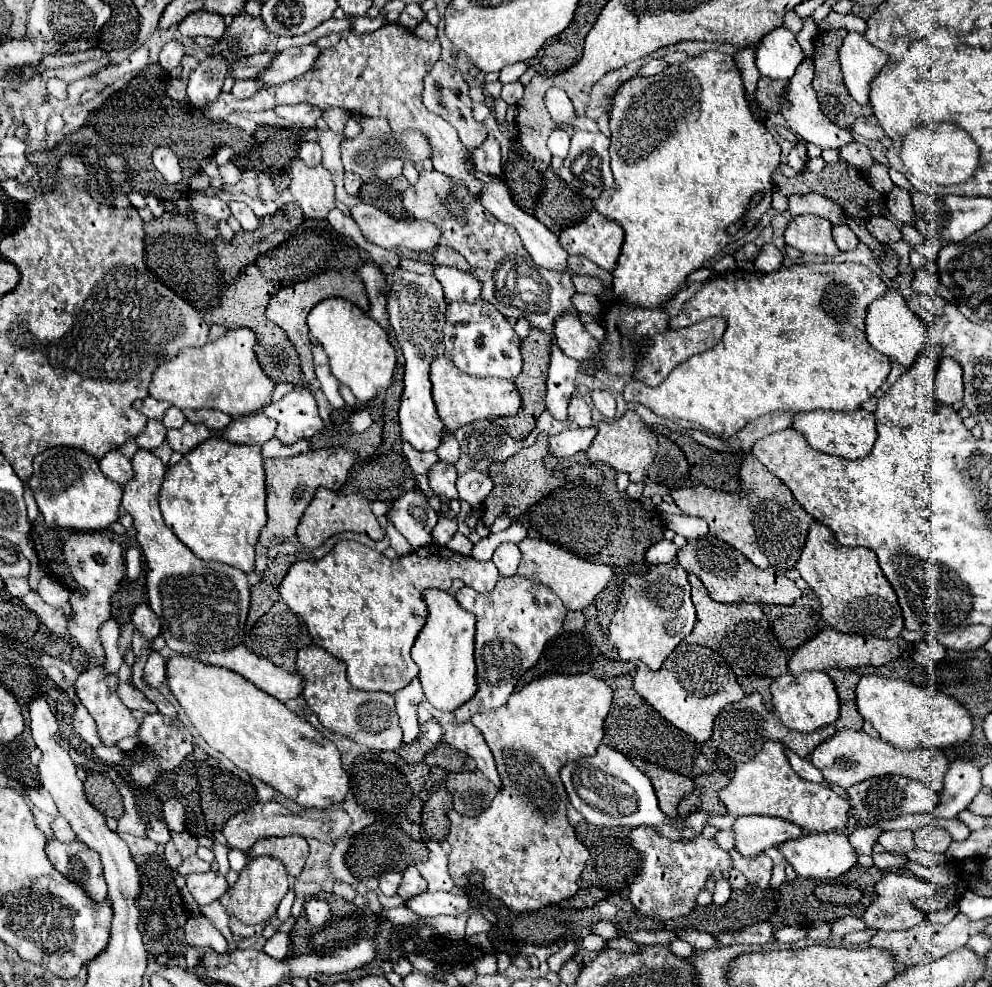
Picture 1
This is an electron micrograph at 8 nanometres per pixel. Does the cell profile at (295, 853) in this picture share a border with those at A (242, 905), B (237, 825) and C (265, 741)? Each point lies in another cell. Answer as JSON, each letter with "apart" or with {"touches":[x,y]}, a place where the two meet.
{"A":{"touches":[276,859]},"B":{"touches":[277,836]},"C":"apart"}

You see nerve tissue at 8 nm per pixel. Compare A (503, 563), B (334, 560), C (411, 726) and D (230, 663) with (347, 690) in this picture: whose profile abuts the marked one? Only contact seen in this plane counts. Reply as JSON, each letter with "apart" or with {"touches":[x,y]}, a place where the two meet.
{"A":"apart","B":{"touches":[346,674]},"C":{"touches":[397,719]},"D":{"touches":[302,681]}}

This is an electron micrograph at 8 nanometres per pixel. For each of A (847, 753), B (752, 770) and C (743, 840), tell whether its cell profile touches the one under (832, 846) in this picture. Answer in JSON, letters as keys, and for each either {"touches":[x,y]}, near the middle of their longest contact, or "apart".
{"A":"apart","B":{"touches":[827,831]},"C":{"touches":[793,839]}}

